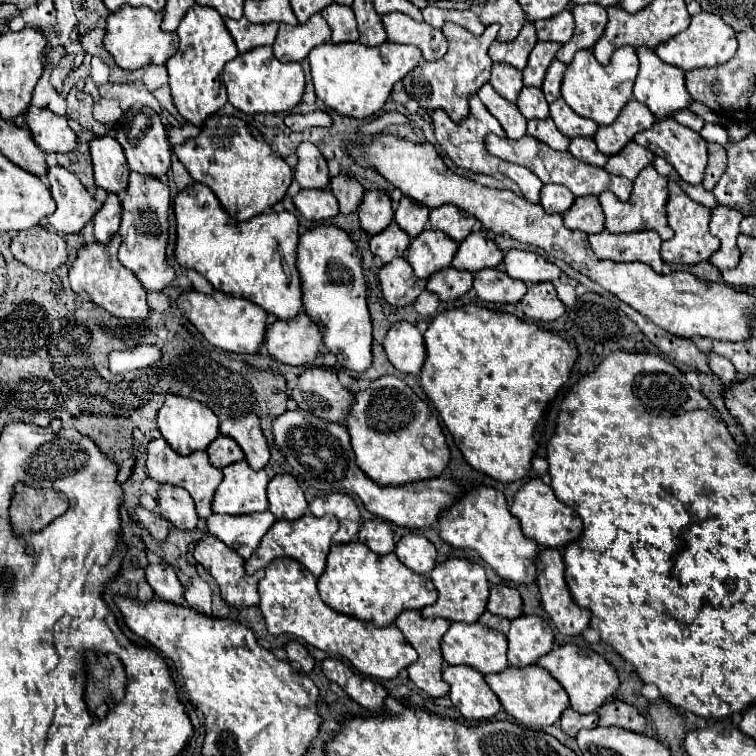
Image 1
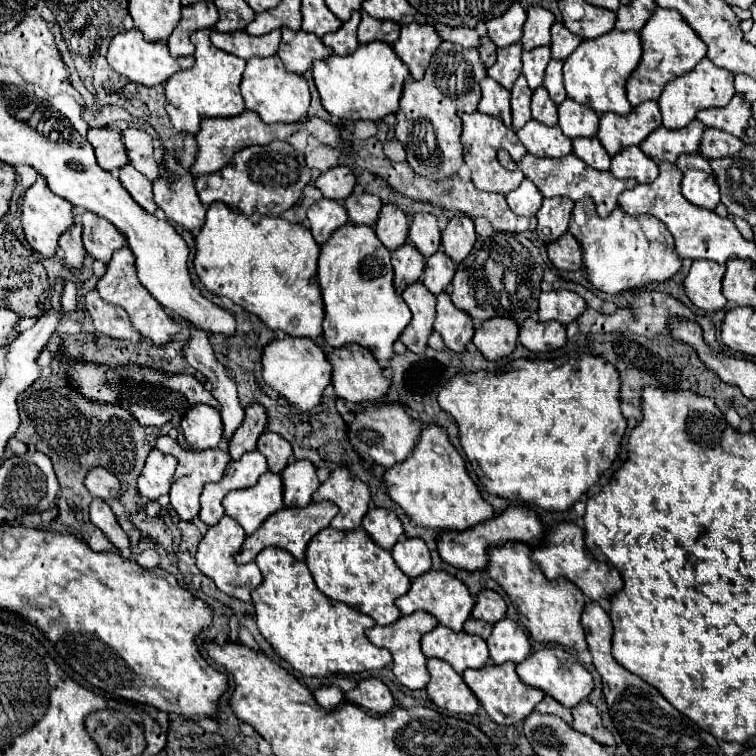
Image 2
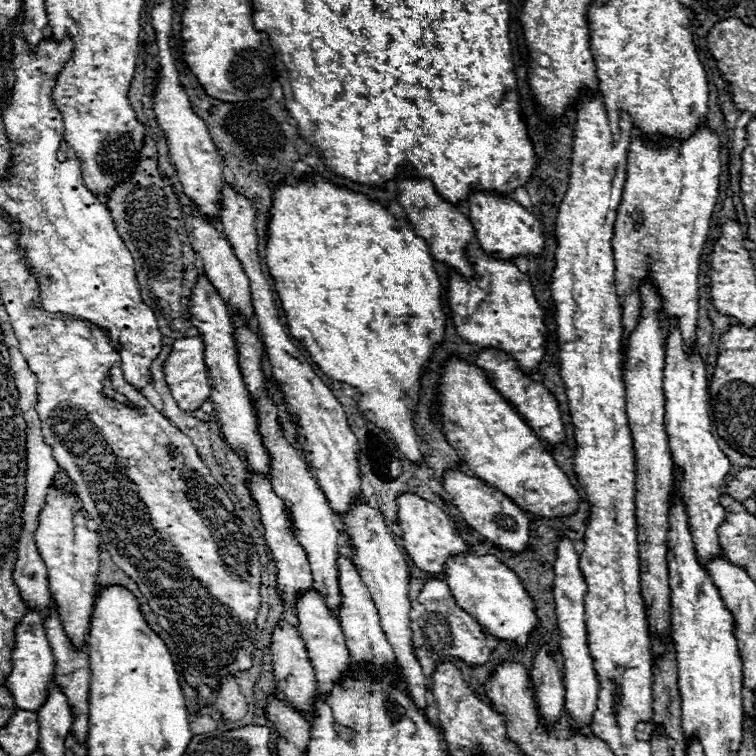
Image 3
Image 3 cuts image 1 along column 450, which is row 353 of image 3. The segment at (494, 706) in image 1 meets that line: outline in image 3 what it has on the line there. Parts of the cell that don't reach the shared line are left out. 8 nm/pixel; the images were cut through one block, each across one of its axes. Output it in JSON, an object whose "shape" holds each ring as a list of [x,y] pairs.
{"shape":[[[676,318],[668,320],[666,332],[666,368],[664,368],[664,392],[666,392],[666,430],[670,438],[670,452],[676,466],[684,470],[684,480],[680,482],[680,492],[686,500],[690,536],[702,564],[708,564],[720,552],[718,544],[718,526],[724,522],[724,508],[720,506],[722,480],[730,472],[730,460],[720,450],[708,414],[708,376],[706,364],[696,348],[684,350],[682,334],[676,326]]]}

